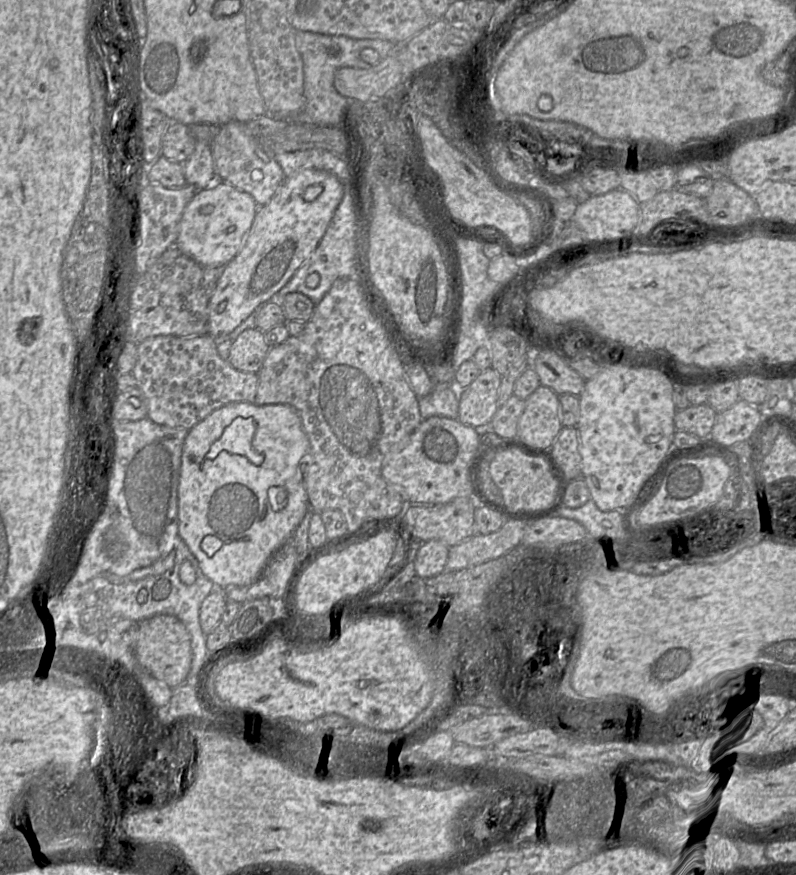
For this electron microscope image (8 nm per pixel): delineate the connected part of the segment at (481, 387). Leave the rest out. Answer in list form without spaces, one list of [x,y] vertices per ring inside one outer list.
[[[489,367],[480,371],[476,379],[459,390],[457,419],[473,428],[486,427],[497,411],[500,375]]]

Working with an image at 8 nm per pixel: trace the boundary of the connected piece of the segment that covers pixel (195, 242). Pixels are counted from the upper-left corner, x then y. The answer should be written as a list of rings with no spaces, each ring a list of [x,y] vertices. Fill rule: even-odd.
[[[225,181],[214,182],[211,187],[199,190],[186,205],[181,217],[180,230],[175,245],[185,255],[201,265],[208,267],[227,265],[243,247],[257,210],[258,205],[249,193]]]

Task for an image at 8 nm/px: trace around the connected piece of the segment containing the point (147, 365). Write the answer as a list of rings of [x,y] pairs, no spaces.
[[[211,335],[150,337],[137,345],[137,362],[132,374],[147,399],[147,417],[159,425],[187,430],[225,405],[239,402],[253,403],[258,386],[257,373],[236,370],[228,361],[220,358],[216,339]]]

